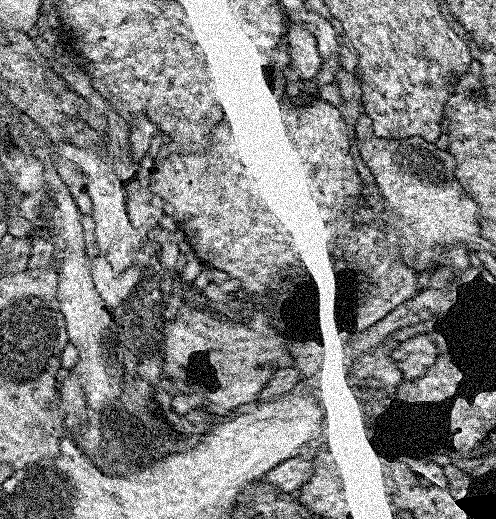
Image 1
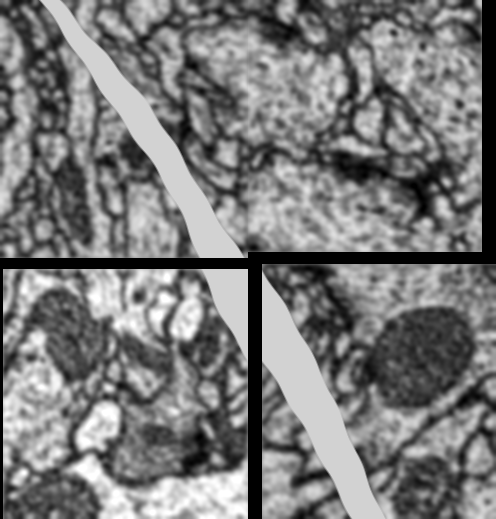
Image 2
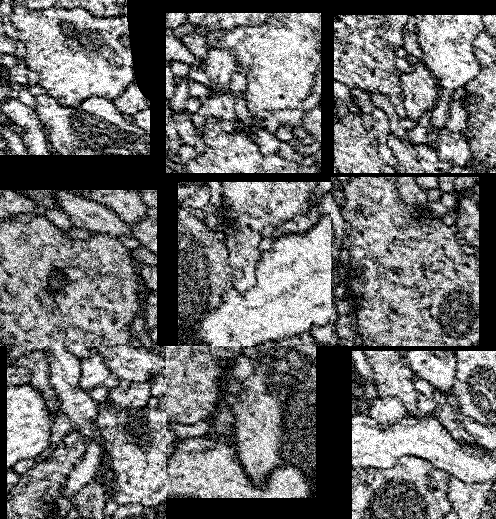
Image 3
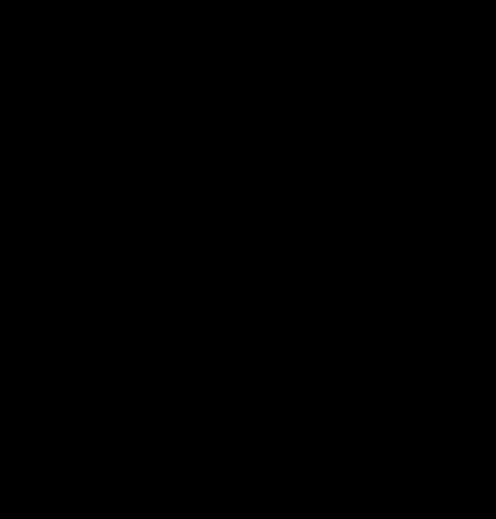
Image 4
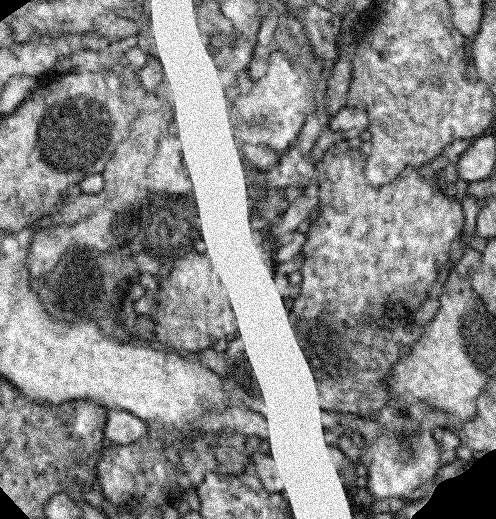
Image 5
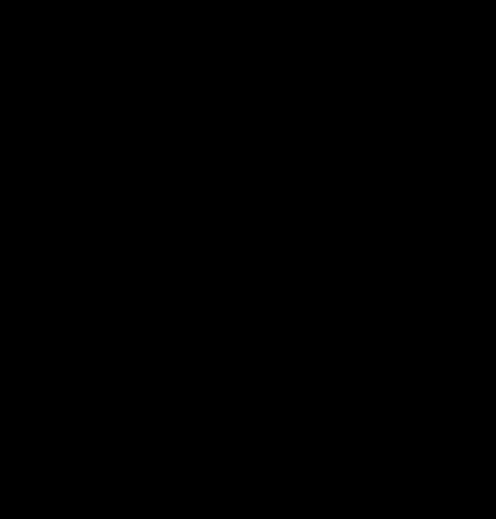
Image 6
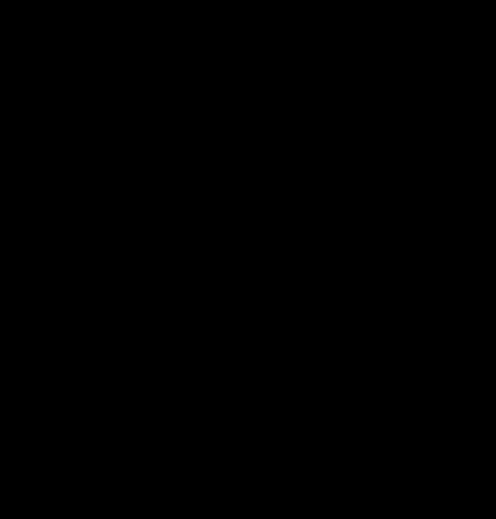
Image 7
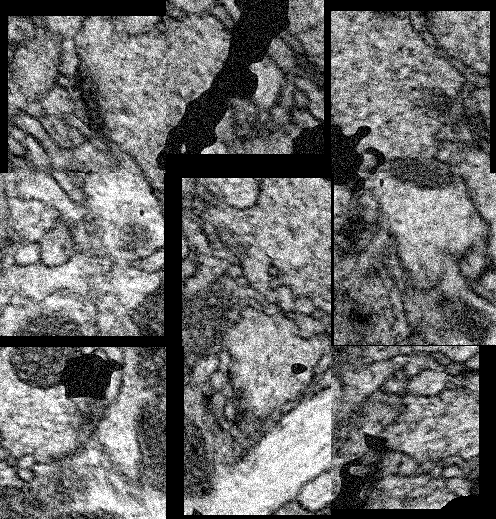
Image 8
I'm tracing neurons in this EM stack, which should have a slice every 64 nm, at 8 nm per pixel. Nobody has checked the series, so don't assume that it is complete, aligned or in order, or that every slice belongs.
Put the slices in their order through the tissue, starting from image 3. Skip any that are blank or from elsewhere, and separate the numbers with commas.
3, 8, 5, 1, 2

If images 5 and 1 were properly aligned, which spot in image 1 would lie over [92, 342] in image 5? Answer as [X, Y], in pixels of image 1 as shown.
[192, 466]

